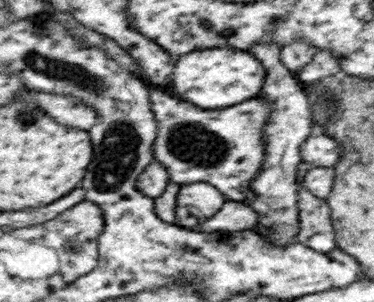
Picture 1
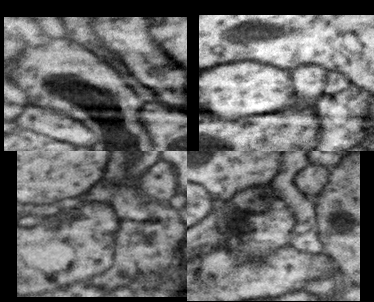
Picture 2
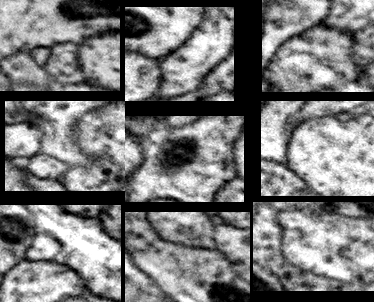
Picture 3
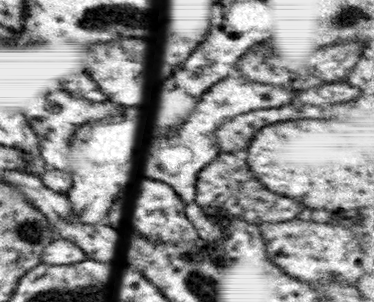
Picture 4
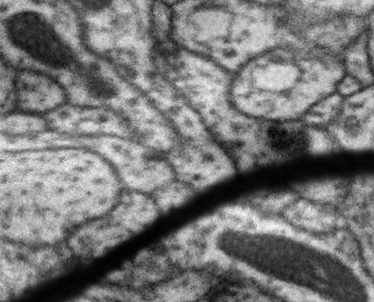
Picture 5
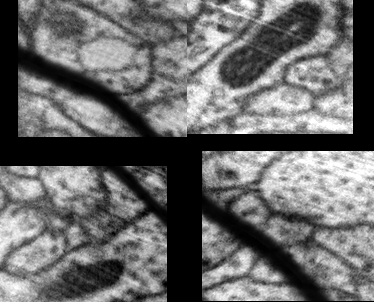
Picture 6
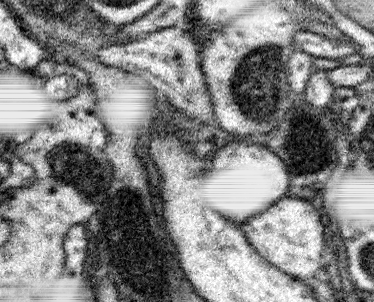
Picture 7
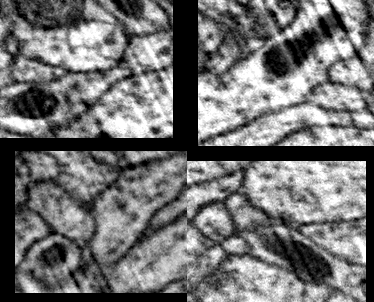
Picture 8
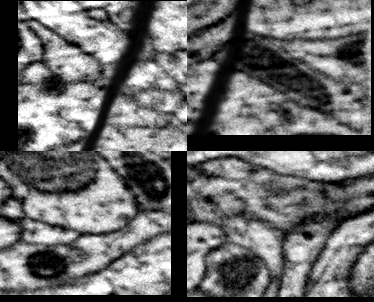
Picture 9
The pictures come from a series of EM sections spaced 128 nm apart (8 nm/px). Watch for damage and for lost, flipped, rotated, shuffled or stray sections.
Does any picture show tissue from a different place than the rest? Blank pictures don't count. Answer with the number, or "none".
7

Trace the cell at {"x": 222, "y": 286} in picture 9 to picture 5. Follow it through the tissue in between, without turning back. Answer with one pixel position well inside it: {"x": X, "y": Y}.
{"x": 307, "y": 215}

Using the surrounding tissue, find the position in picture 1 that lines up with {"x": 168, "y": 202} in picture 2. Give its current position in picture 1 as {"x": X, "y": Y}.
{"x": 152, "y": 207}

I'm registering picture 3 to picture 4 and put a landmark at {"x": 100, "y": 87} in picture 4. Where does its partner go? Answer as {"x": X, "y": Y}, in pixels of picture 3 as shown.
{"x": 72, "y": 72}

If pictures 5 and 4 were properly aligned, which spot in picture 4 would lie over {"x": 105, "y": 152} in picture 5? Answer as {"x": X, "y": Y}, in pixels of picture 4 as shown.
{"x": 255, "y": 125}

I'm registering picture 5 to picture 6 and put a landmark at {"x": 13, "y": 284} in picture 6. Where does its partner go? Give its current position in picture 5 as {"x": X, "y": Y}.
{"x": 339, "y": 256}

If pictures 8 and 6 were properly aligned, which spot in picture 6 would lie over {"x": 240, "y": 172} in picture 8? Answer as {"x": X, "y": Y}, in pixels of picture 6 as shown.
{"x": 249, "y": 181}

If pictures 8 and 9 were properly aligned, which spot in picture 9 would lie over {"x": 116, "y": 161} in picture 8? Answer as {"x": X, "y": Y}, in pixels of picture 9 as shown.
{"x": 305, "y": 172}

